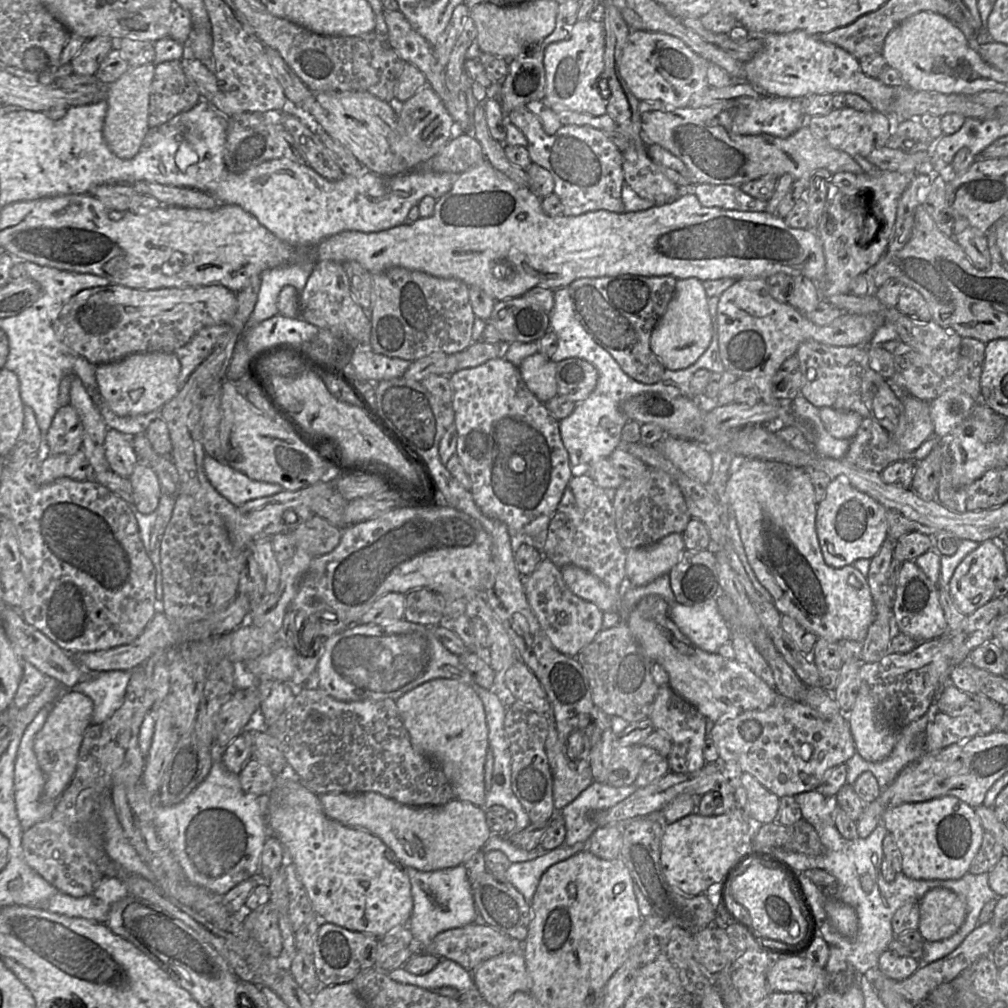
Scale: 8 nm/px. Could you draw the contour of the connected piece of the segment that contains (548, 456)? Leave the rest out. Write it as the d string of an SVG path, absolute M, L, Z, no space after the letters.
M505 358L459 370L449 376L452 387L451 406L457 429L458 455L471 481L473 499L480 511L504 523L516 543L528 543L543 553L548 526L563 492L573 476L569 454L563 444L559 421L529 390L518 367Z

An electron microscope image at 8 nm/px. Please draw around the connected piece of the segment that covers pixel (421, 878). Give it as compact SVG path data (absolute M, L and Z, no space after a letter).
M463 865L433 872L407 868L407 872L413 898L413 910L407 927L412 932L417 946L428 945L441 932L479 921L472 887Z

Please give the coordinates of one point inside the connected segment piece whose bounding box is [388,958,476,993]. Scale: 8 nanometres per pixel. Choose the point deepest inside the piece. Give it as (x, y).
(447, 973)

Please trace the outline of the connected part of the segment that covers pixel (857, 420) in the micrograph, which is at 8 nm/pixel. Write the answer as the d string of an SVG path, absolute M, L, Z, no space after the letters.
M831 407L819 408L819 418L826 431L836 439L851 439L863 420L857 412L843 411Z

